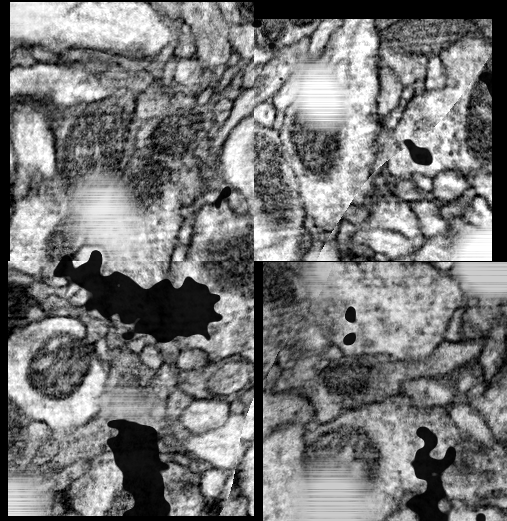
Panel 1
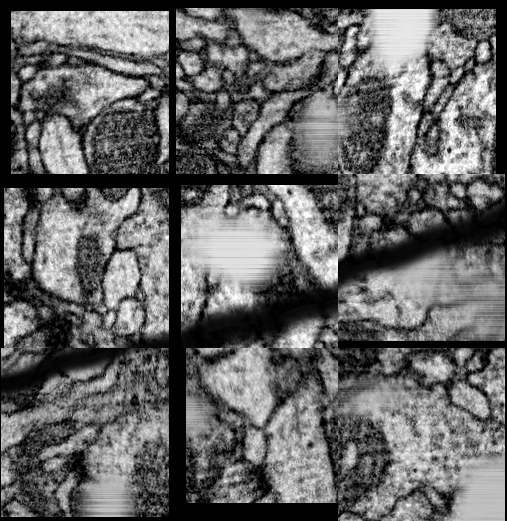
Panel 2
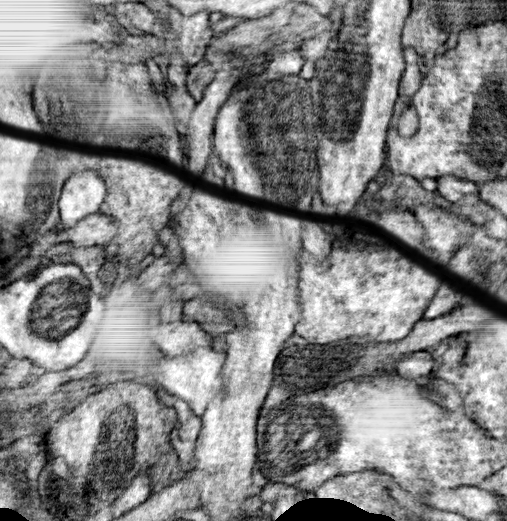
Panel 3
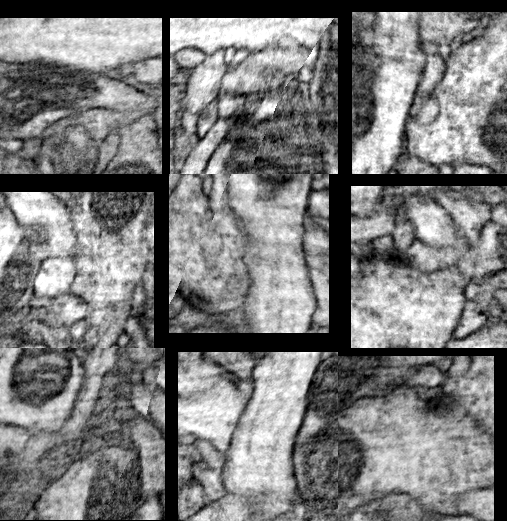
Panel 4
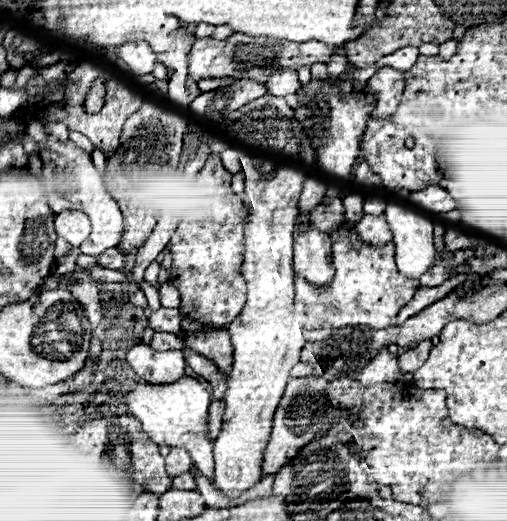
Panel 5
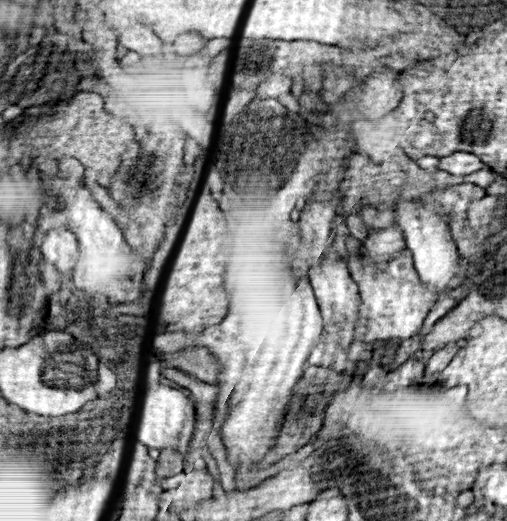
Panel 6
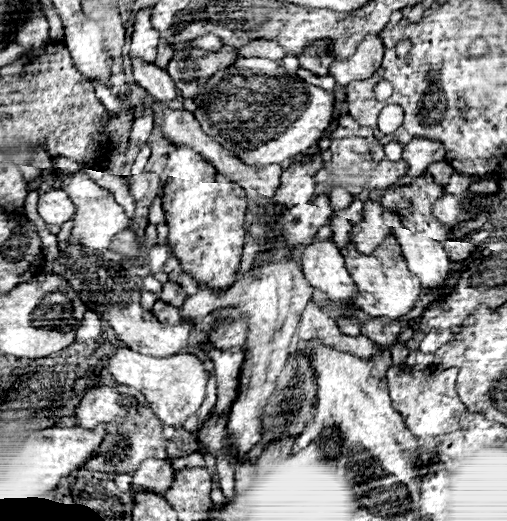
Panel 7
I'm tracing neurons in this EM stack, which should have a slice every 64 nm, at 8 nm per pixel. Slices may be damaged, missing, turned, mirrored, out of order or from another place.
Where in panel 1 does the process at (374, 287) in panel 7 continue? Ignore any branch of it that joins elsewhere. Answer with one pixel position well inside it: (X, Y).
(239, 293)

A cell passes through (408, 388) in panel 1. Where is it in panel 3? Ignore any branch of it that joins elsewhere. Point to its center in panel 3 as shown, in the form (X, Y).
(418, 364)

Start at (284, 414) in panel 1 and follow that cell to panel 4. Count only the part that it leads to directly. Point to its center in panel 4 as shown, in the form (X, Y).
(214, 413)

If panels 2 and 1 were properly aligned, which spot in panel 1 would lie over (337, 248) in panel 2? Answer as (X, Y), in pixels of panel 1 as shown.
(273, 246)

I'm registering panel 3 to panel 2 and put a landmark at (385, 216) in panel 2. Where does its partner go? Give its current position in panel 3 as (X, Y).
(339, 207)

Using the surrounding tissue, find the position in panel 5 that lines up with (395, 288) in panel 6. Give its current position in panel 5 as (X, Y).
(373, 276)

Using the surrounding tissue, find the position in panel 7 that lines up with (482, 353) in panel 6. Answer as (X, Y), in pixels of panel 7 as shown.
(472, 339)

